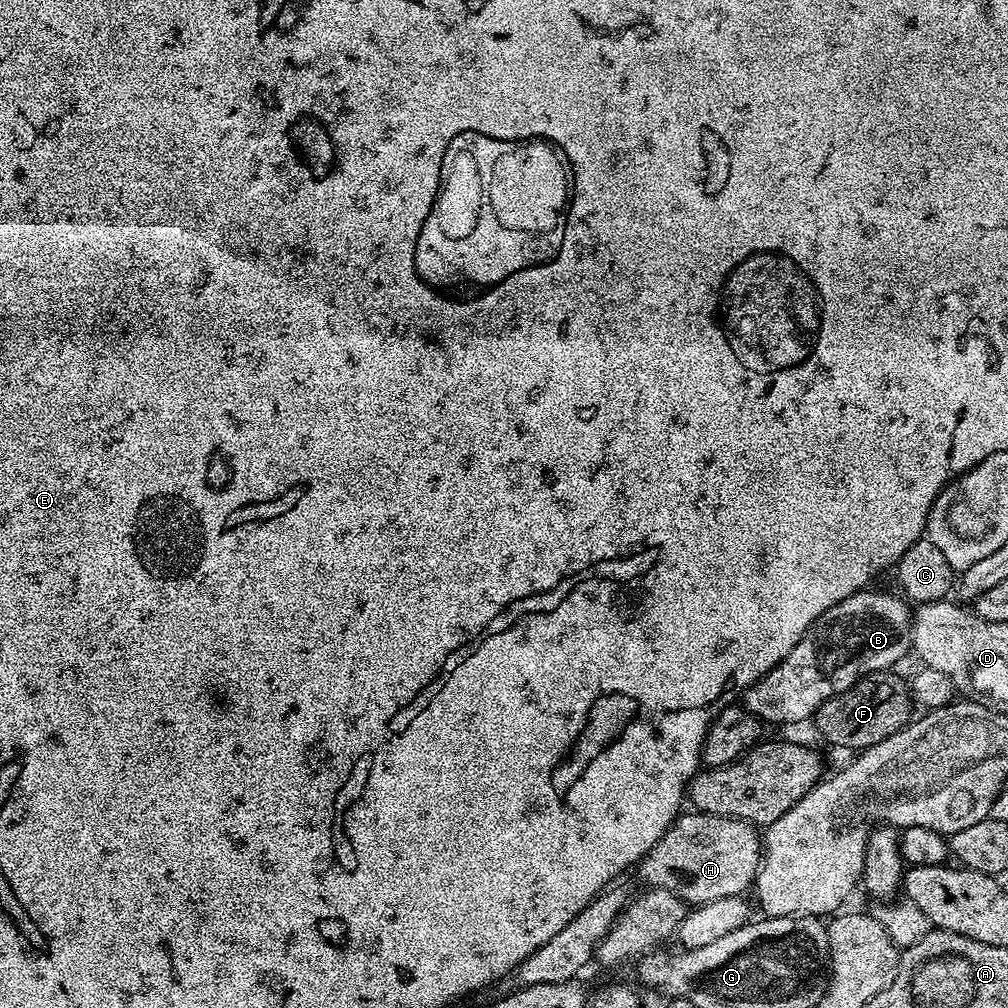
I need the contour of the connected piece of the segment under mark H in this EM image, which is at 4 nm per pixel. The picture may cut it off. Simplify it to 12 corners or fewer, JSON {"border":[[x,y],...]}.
{"border":[[688,810],[644,855],[648,888],[685,905],[740,896],[757,825]]}

